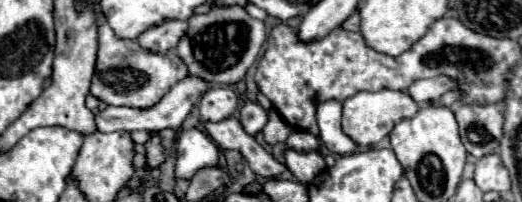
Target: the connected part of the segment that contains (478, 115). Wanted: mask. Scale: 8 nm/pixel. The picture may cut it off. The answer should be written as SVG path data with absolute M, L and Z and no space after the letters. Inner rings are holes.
M459 103L455 107L455 119L459 123L461 143L467 153L477 159L495 153L503 135L501 105L471 105Z

